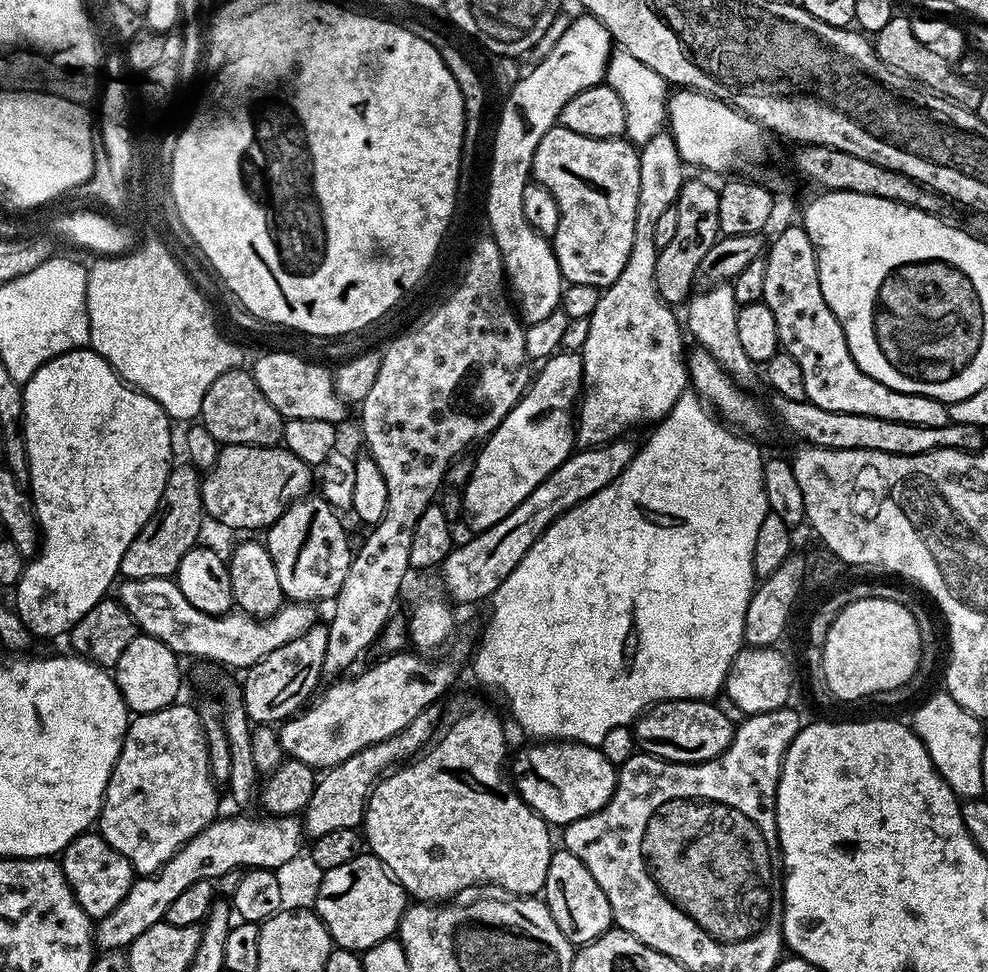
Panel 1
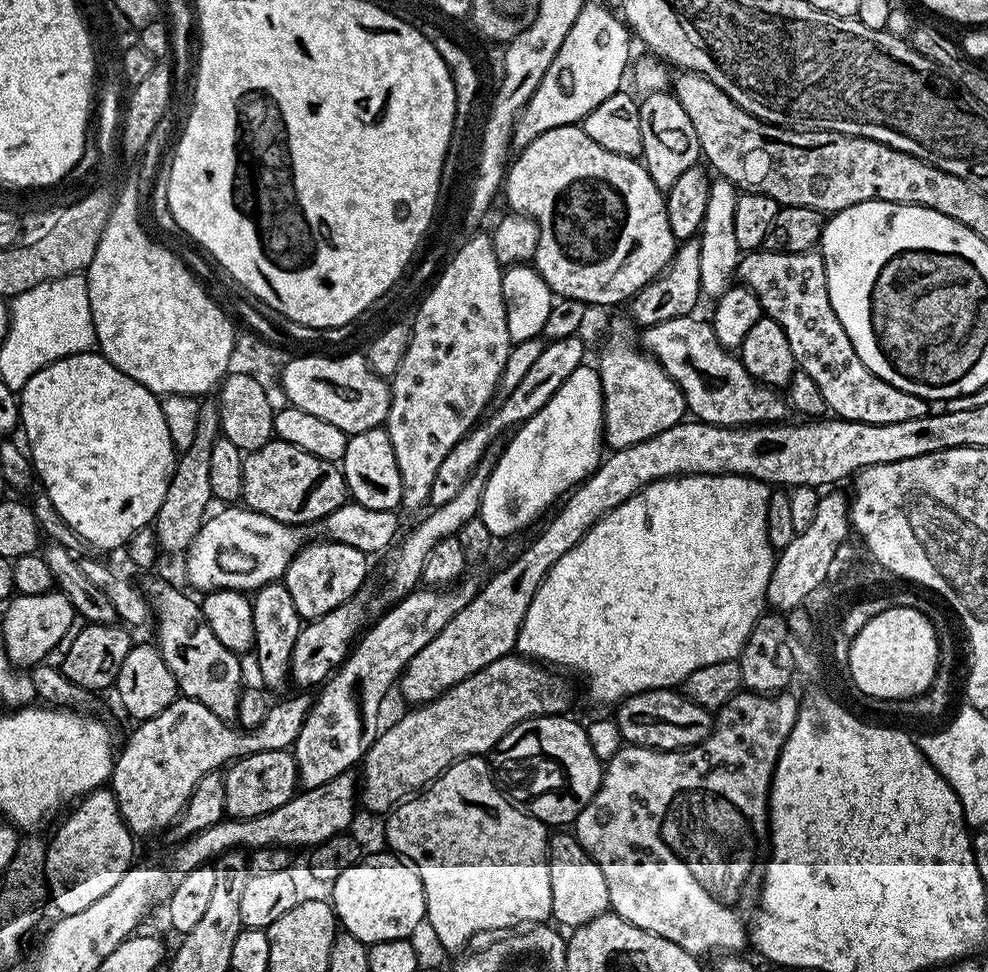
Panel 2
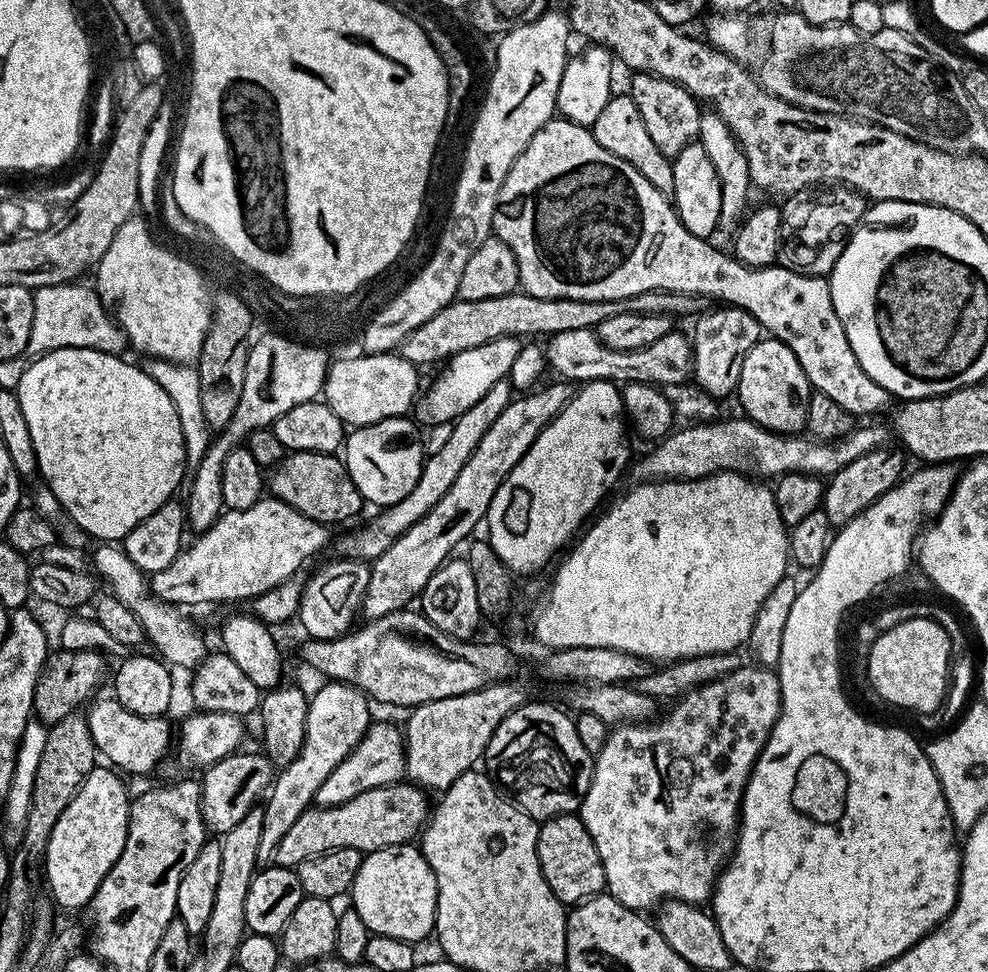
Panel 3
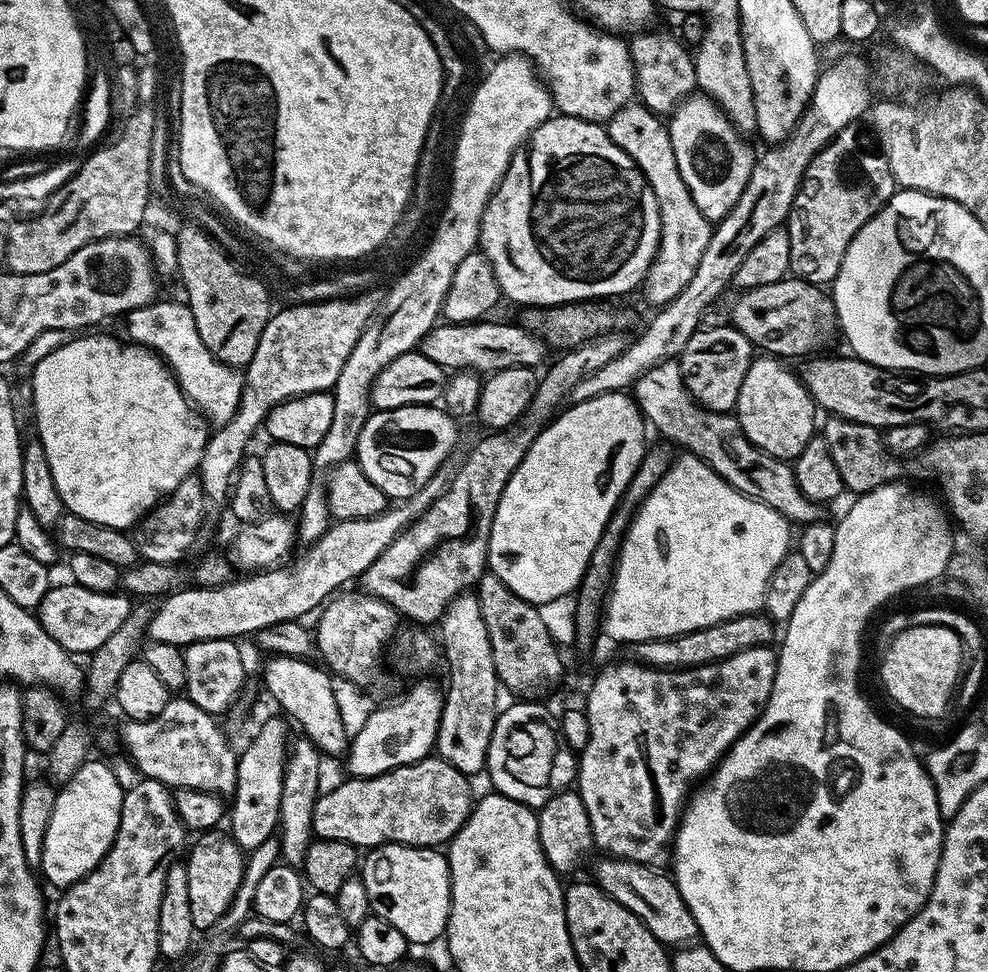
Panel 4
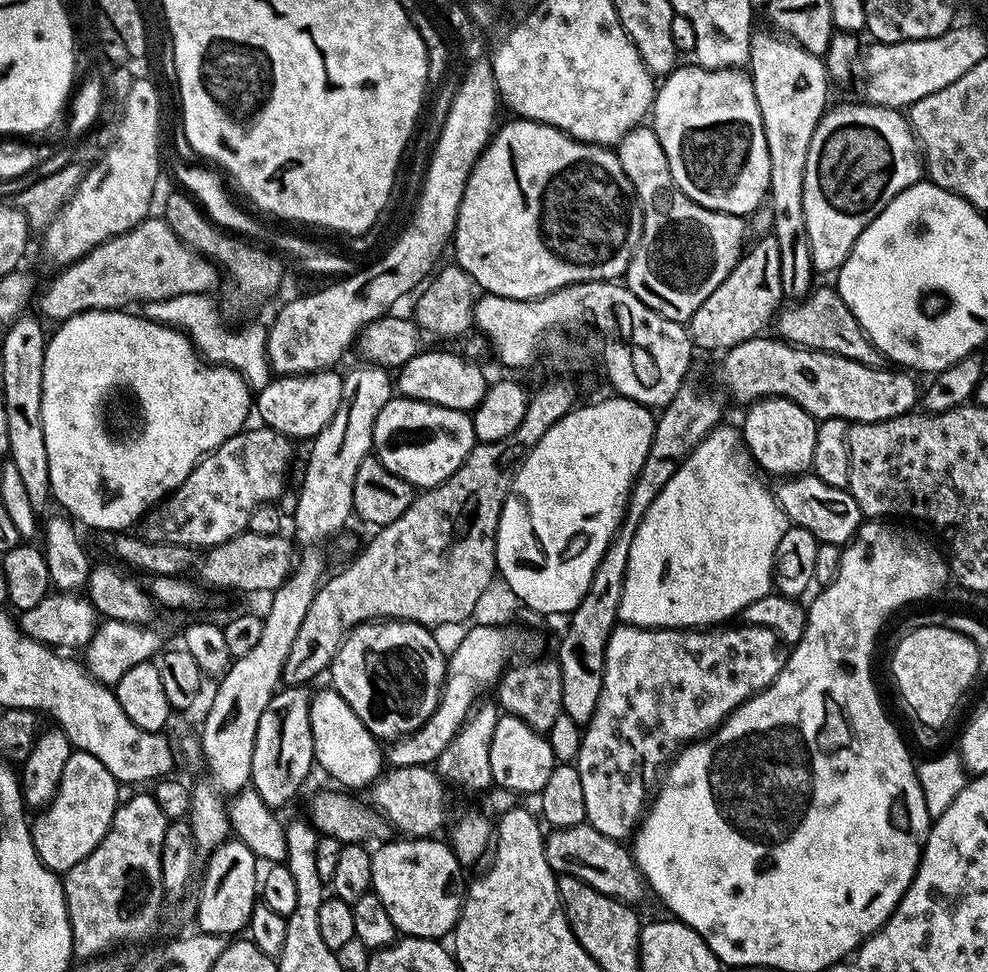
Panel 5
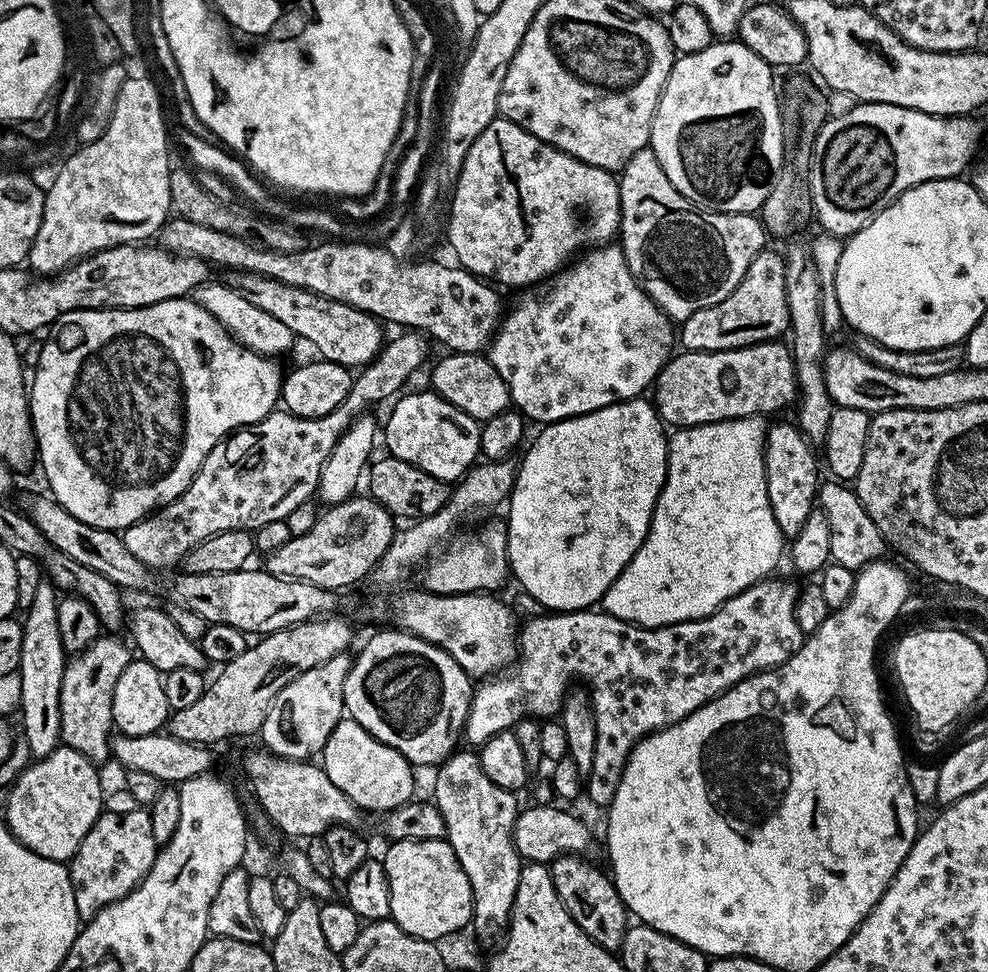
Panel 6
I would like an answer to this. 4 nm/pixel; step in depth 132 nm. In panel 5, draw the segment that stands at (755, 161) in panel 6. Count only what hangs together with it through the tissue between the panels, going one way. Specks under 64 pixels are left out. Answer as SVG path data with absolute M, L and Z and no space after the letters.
M689 62L685 68L683 68L683 66L677 66L673 68L667 76L663 77L663 79L659 81L656 90L656 101L652 103L652 111L650 113L650 127L652 127L652 129L654 129L654 131L658 134L658 142L662 142L662 150L666 154L666 162L670 162L670 174L674 174L674 182L694 202L698 202L702 206L706 206L715 212L729 212L735 216L743 216L745 218L751 217L753 213L755 213L757 209L763 205L760 204L763 202L763 200L765 203L766 197L768 196L768 187L770 186L770 150L766 150L766 130L762 126L762 114L758 110L758 98L754 98L754 86L752 85L752 78L747 71L741 70L739 68L701 68L700 65L695 62Z

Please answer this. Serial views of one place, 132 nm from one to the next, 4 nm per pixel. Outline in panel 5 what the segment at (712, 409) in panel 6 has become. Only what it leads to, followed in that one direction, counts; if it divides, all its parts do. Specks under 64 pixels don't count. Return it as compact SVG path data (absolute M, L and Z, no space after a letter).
M772 334L758 335L727 349L719 360L720 384L734 399L741 400L741 405L747 406L757 400L764 400L768 396L781 396L802 406L802 410L806 410L806 414L813 416L817 422L829 420L835 416L839 420L854 424L882 422L895 416L909 415L915 409L912 408L915 404L917 407L922 396L921 389L919 387L916 389L915 378L917 377L911 371L897 370L892 366L871 368L862 362L842 358L838 354L819 352L813 348L802 348L798 344L790 344L787 340L779 339Z

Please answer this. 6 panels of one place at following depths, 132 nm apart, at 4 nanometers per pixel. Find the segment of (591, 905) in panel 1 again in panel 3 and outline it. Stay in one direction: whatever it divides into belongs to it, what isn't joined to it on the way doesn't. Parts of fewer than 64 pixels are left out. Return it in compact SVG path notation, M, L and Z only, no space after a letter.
M563 812L543 821L536 834L536 853L546 886L550 886L554 898L558 898L561 904L575 906L605 891L604 871L594 838L590 838L590 830L586 830L579 815Z

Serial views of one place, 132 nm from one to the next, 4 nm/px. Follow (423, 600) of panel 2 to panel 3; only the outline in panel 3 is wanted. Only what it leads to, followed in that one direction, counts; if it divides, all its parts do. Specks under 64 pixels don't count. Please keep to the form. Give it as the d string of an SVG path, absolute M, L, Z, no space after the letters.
M339 682L321 683L316 693L311 693L306 714L306 738L302 750L294 762L275 773L271 788L263 801L264 821L262 822L262 842L258 842L258 865L268 866L273 863L275 850L278 849L282 836L289 833L290 826L298 821L303 812L313 807L318 790L330 774L358 746L366 734L370 717L370 701L358 688Z

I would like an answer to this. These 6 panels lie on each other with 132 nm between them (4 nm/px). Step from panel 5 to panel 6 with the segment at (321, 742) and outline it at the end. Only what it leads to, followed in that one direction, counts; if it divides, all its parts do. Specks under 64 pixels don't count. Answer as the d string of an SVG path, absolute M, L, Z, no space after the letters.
M351 718L340 720L338 726L334 726L322 753L322 767L330 782L334 782L334 786L365 813L393 812L417 795L413 765L398 750L374 739Z

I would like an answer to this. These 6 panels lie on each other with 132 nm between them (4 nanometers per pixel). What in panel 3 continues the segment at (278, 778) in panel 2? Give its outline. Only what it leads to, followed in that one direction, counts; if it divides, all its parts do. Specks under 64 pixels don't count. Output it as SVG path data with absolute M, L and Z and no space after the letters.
M237 750L217 764L207 765L203 769L204 776L199 777L202 818L209 833L223 834L234 830L234 826L238 826L238 822L242 822L242 818L246 818L246 814L261 803L262 797L272 786L274 766L263 751L244 751Z

